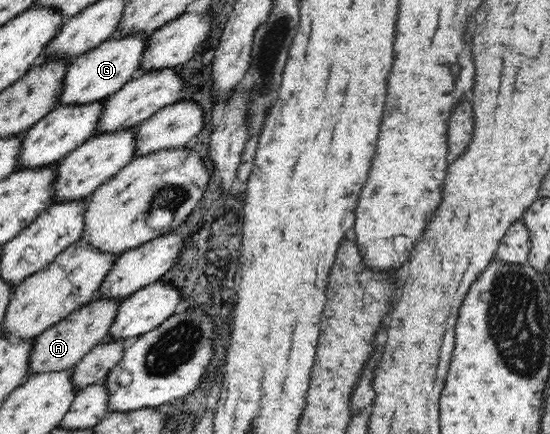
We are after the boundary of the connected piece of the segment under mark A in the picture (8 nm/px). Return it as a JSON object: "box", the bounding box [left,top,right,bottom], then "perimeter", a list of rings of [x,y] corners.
{"box":[31,297,121,373],"perimeter":[[[95,297],[73,310],[67,317],[47,328],[36,337],[31,353],[31,373],[71,369],[98,343],[109,338],[109,331],[117,313],[121,299]]]}

